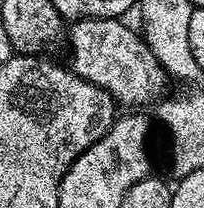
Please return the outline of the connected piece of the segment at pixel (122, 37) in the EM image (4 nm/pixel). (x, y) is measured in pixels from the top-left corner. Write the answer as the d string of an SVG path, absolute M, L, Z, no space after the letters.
M82 18L72 21L69 32L69 56L73 59L71 70L77 76L89 80L95 86L107 90L118 105L125 104L149 104L160 101L166 95L165 80L167 73L157 60L157 55L149 49L140 35L137 36L125 25L126 21L121 18L111 20L95 20L92 18Z

